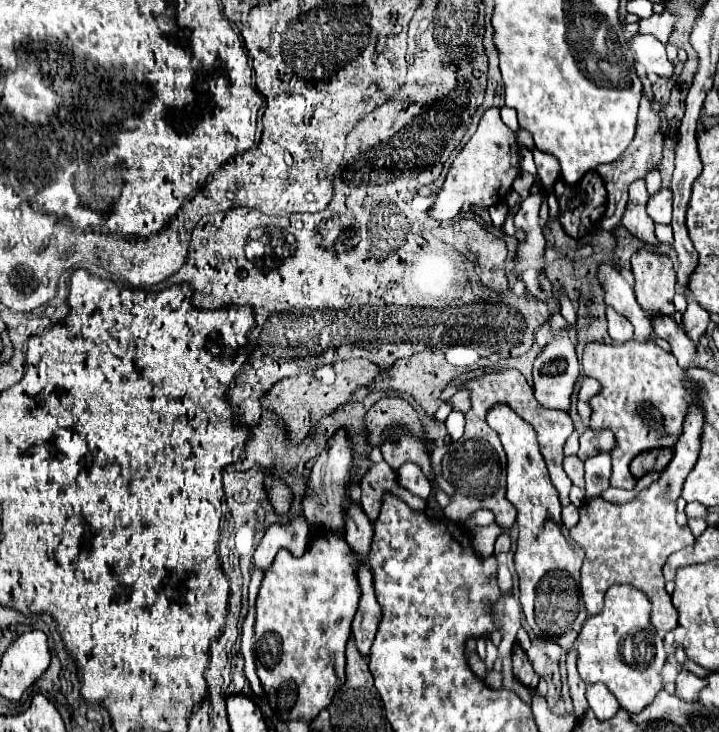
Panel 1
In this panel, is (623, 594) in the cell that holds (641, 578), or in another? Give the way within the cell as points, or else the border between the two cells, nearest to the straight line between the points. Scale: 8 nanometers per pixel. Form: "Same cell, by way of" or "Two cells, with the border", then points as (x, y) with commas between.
Two cells, with the border (590, 616), (598, 615), (603, 610), (605, 593), (609, 587), (627, 584), (634, 585), (637, 589), (640, 589), (651, 600), (651, 623)

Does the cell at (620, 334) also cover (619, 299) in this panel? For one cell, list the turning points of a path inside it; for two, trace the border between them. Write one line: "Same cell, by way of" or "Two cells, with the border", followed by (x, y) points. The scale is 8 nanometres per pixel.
Two cells, with the border (608, 306), (616, 309), (617, 313), (620, 313), (631, 322), (631, 325), (634, 327), (634, 335)

